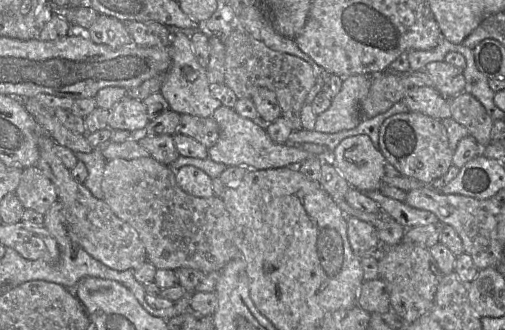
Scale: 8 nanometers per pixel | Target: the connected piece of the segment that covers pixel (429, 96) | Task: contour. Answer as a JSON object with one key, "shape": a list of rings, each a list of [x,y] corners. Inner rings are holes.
{"shape":[[[415,87],[408,90],[403,100],[409,111],[423,113],[434,119],[444,120],[452,116],[449,100],[434,87]]]}

